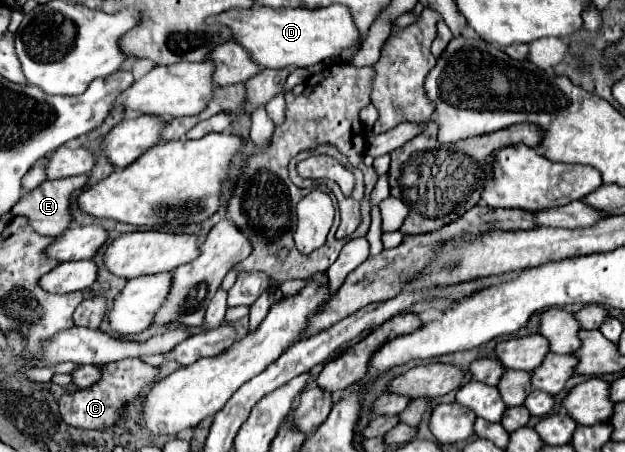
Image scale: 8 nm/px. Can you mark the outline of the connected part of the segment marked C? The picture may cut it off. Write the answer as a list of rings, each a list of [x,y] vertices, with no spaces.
[[[121,360],[111,362],[101,368],[101,378],[95,382],[95,386],[77,390],[77,392],[65,392],[59,398],[59,412],[63,420],[75,428],[85,430],[107,430],[111,428],[123,414],[123,408],[149,384],[153,384],[159,376],[159,368],[149,366],[141,360]]]

